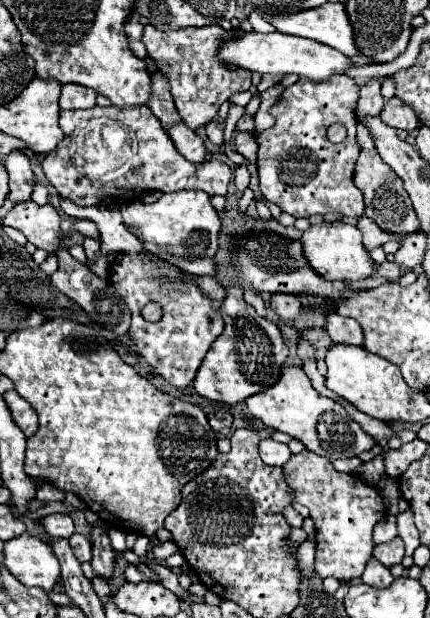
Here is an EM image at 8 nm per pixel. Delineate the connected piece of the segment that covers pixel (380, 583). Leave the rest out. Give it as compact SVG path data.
M370 558L368 566L366 566L364 574L362 574L362 582L366 582L368 586L372 586L376 590L384 590L394 582L394 578L392 578L392 574L390 574L390 570L386 566L382 566L378 560Z

